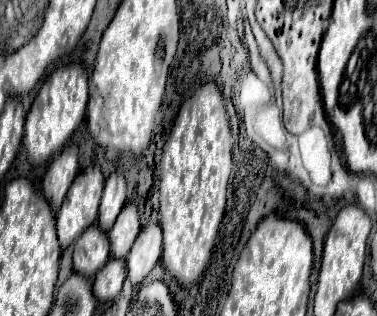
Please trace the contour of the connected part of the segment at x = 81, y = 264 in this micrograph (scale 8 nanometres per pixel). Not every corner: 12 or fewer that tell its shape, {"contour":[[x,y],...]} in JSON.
{"contour":[[92,224],[74,242],[74,272],[92,280],[110,258],[108,236]]}

